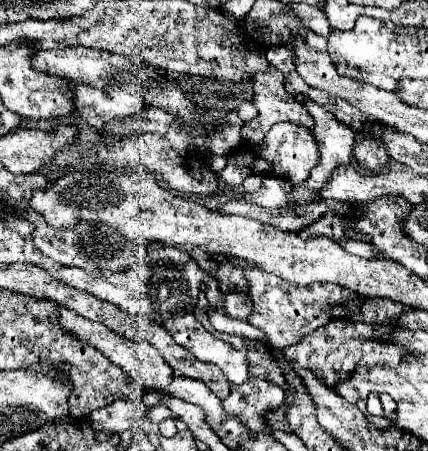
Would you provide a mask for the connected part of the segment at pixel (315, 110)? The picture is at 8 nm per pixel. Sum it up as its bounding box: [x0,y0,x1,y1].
[289,99,353,207]

